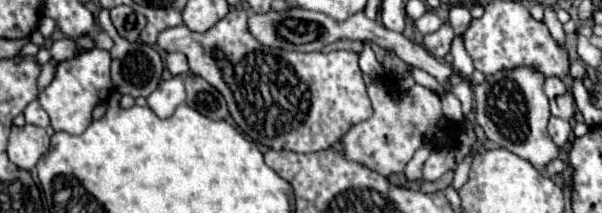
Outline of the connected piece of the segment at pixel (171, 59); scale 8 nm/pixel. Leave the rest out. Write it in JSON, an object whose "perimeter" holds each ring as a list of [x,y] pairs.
{"perimeter":[[[169,53],[167,55],[167,69],[171,71],[171,75],[185,75],[185,73],[189,73],[187,57],[183,53]]]}

